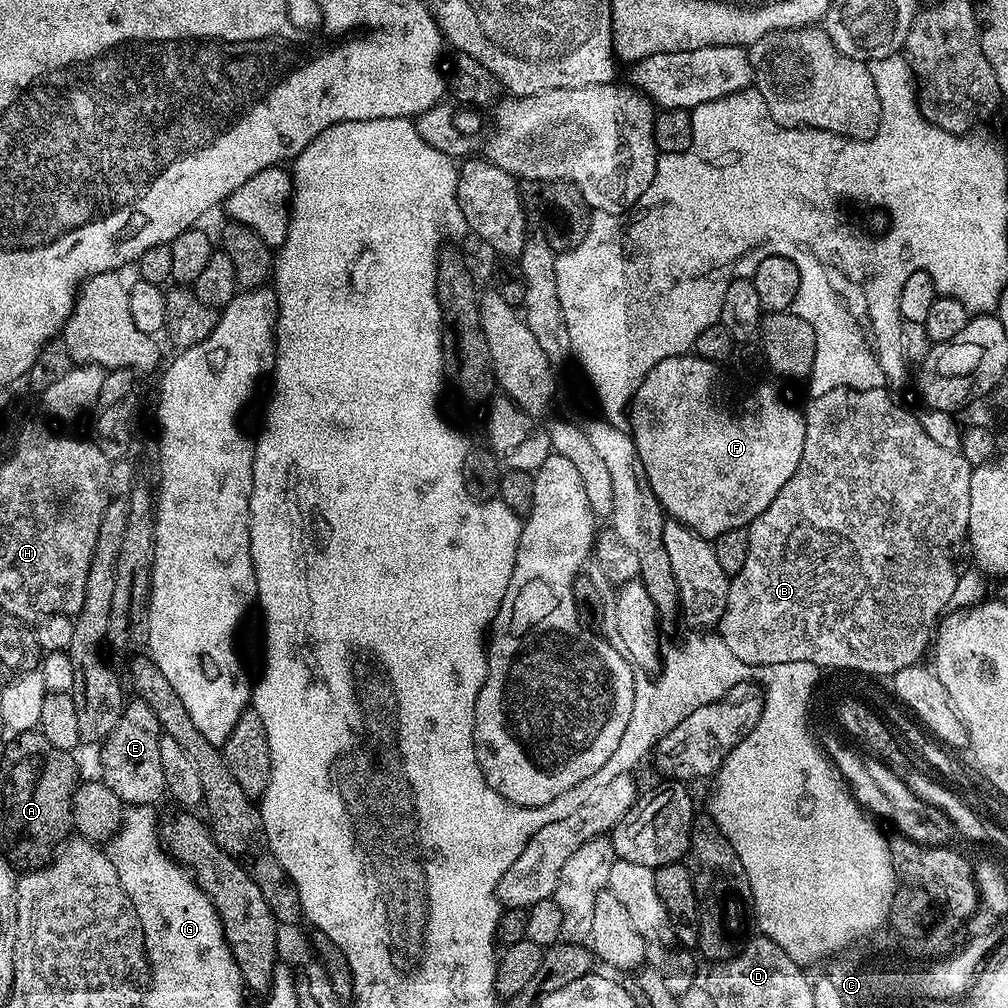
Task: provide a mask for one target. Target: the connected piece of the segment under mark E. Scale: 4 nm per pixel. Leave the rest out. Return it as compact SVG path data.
M132 698L125 703L118 718L118 726L102 741L104 748L105 786L128 806L152 806L155 800L165 799L168 787L166 774L162 774L162 758L158 755L158 746L162 729L154 710L145 700Z

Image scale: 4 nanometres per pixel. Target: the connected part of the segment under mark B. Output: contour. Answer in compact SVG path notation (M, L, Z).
M837 388L836 390L826 390L826 394L818 394L811 397L807 401L809 403L808 408L805 407L803 409L804 421L806 422L806 446L802 450L802 462L798 462L798 470L794 470L790 482L786 482L786 486L782 486L782 490L778 490L774 502L770 502L770 506L766 506L766 510L762 510L762 514L758 514L758 518L748 525L746 529L748 534L746 566L742 566L742 570L738 570L729 579L726 608L718 625L718 635L721 640L726 642L726 646L730 646L730 651L734 653L734 658L742 658L742 662L751 664L753 669L759 670L765 666L785 664L786 662L810 662L815 668L821 670L827 670L827 668L845 668L848 672L865 672L868 676L890 678L898 670L906 670L906 666L921 663L925 659L923 657L924 651L927 648L929 651L930 645L934 640L934 633L937 631L942 617L949 611L958 579L956 564L952 561L952 547L959 542L960 536L962 540L962 538L968 535L968 523L970 522L970 474L972 473L973 466L960 452L951 452L942 446L938 446L938 442L934 442L934 438L930 438L930 434L926 434L926 430L922 430L919 415L915 411L913 413L907 412L898 401L891 400L888 396L891 395L885 390Z

